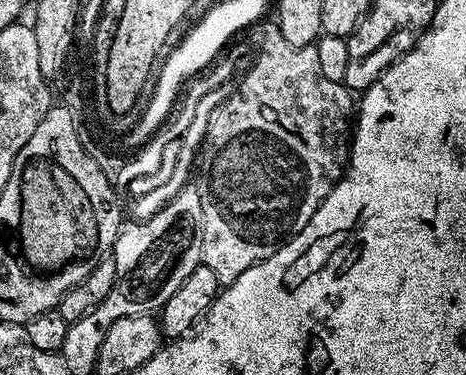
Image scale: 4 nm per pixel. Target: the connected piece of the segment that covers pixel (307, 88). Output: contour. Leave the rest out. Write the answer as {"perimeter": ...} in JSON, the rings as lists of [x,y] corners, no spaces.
{"perimeter":[[[262,20],[254,22],[247,31],[248,41],[252,45],[255,53],[252,55],[252,62],[248,70],[240,75],[241,80],[229,98],[223,100],[221,104],[210,114],[207,120],[207,130],[201,141],[199,149],[199,162],[209,166],[205,170],[205,186],[201,190],[201,203],[203,204],[203,216],[201,217],[201,260],[204,266],[211,268],[215,276],[222,284],[234,282],[247,268],[267,260],[285,242],[291,241],[315,216],[319,204],[327,200],[329,193],[335,188],[335,184],[345,173],[346,166],[349,165],[349,152],[351,149],[351,127],[355,122],[355,98],[350,91],[346,90],[342,83],[335,80],[327,80],[323,76],[322,69],[319,68],[319,52],[316,45],[295,47],[289,44],[283,32],[280,31],[278,23],[273,20]]]}

